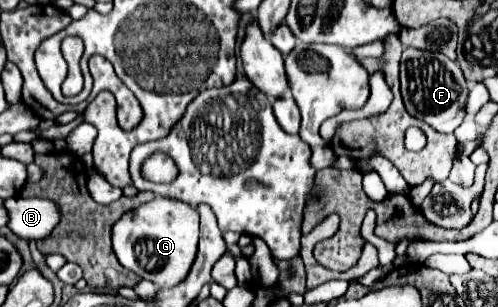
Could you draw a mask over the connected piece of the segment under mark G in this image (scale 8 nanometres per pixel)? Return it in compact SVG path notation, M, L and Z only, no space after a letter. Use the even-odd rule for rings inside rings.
M155 197L129 211L129 215L131 219L125 219L123 215L113 225L113 251L119 263L129 271L135 271L141 279L153 281L157 287L173 287L175 283L181 283L197 253L199 213L183 201Z

